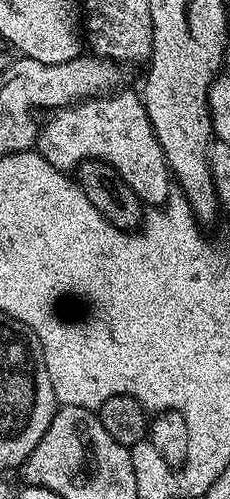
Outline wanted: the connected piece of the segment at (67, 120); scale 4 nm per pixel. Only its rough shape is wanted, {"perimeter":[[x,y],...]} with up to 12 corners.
{"perimeter":[[142,95],[52,111],[35,149],[55,169],[106,162],[160,208],[169,167]]}

